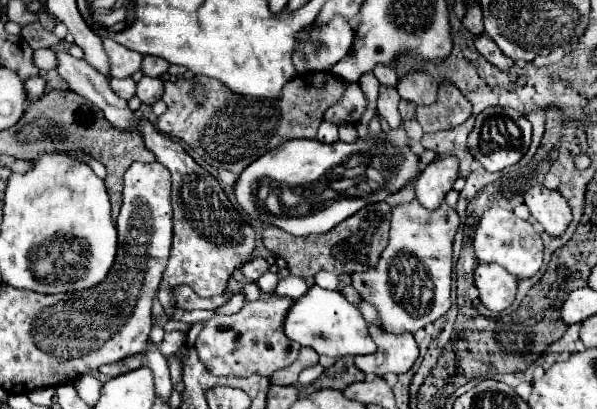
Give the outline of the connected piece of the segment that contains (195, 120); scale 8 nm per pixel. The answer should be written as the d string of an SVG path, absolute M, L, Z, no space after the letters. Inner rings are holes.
M305 73L291 79L283 87L281 97L259 99L229 93L221 81L201 75L201 83L209 89L209 99L203 105L197 105L191 99L193 81L169 79L163 83L167 111L157 119L159 131L187 143L215 169L227 169L237 175L263 153L275 149L277 137L281 143L289 139L315 139L323 113L343 97L347 87L345 81L339 81L339 77L331 73Z

